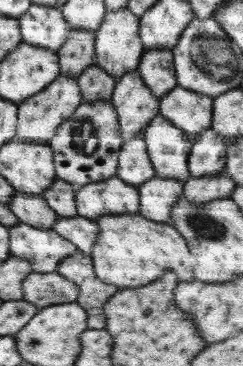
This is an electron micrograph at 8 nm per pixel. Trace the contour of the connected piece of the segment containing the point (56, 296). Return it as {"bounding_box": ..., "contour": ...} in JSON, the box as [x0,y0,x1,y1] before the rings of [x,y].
{"bounding_box":[23,271,78,308],"contour":[[[56,271],[51,274],[31,274],[27,282],[23,282],[23,290],[27,290],[27,302],[47,308],[51,304],[67,304],[77,302],[78,284],[73,284],[68,278],[63,278]]]}

